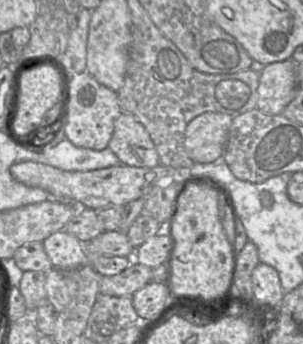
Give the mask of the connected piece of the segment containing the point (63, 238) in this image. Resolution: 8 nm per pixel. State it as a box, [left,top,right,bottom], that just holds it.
[42,230,87,269]

